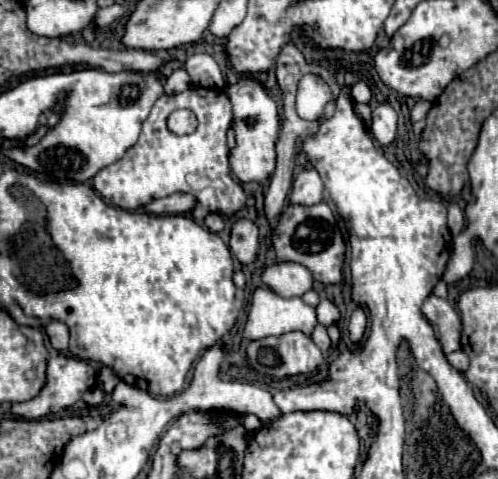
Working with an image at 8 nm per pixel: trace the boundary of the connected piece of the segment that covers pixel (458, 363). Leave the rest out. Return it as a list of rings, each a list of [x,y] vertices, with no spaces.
[[[464,350],[450,352],[450,354],[448,354],[448,362],[450,362],[456,370],[460,370],[460,372],[466,372],[466,370],[468,370],[468,366],[470,366],[470,358],[466,356],[466,352],[464,352]]]

